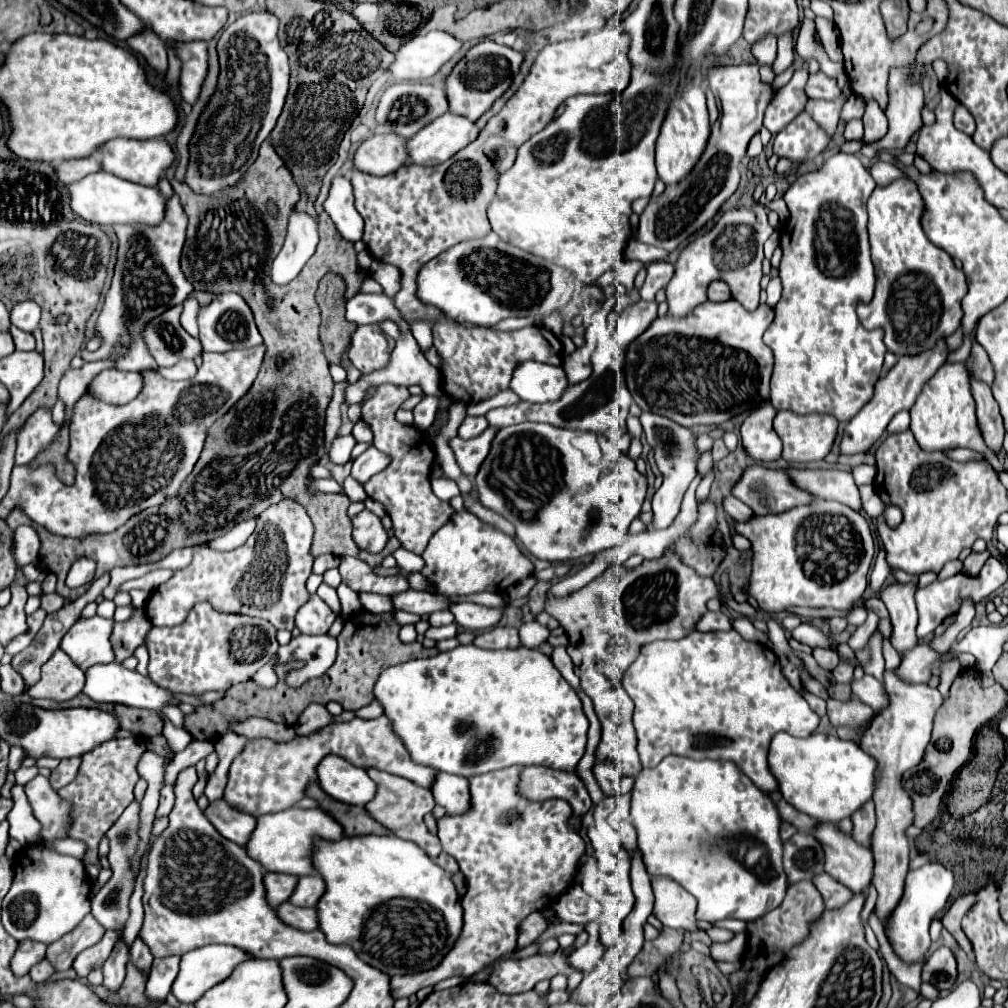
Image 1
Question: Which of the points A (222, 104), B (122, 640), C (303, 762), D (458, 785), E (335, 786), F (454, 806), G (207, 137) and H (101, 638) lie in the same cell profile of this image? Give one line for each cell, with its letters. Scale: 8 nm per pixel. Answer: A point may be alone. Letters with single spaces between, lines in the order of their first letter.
A G
B
C
D F
E
H

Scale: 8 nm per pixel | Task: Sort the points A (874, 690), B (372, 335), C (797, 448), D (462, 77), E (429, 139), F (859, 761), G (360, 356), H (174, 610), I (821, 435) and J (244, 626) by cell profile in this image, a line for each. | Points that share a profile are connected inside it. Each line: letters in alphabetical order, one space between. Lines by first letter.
A
B G
C I
D
E
F
H
J

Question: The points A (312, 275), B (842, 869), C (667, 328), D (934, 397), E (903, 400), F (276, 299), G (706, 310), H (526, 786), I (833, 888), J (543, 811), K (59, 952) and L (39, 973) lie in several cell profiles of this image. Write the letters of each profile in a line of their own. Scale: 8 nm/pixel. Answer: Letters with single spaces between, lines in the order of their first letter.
A F
B
C G
D
E
H
I
J
K
L

